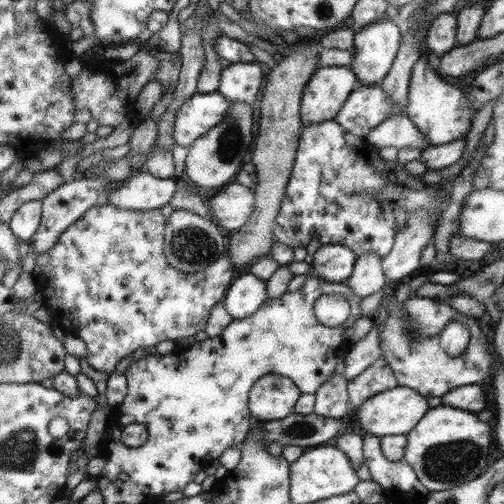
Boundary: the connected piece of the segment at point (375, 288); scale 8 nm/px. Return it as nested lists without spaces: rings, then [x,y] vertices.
[[[369,253],[355,259],[353,273],[345,281],[350,293],[361,299],[379,292],[386,283],[380,257]]]

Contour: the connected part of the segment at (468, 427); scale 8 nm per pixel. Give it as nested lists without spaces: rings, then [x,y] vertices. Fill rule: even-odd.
[[[443,404],[431,407],[421,421],[406,434],[402,461],[411,466],[417,481],[427,491],[440,492],[479,477],[487,466],[491,444],[489,426],[473,413]]]

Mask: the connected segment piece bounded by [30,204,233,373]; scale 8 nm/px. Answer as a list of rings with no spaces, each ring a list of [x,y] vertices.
[[[96,204],[88,208],[81,215],[81,218],[75,220],[73,224],[69,224],[69,226],[57,236],[57,242],[55,242],[49,250],[38,254],[36,256],[37,258],[35,258],[35,267],[30,274],[34,278],[37,290],[41,291],[43,297],[43,303],[41,305],[46,308],[50,315],[50,320],[57,326],[57,329],[60,329],[65,335],[71,334],[71,336],[83,340],[86,348],[84,358],[87,364],[97,372],[111,373],[114,366],[123,356],[131,355],[131,352],[137,350],[137,348],[146,349],[164,340],[172,340],[175,342],[179,338],[194,336],[195,332],[206,328],[206,322],[208,321],[208,316],[210,316],[212,309],[222,300],[226,294],[226,290],[230,288],[233,269],[231,268],[231,264],[229,264],[229,260],[225,258],[225,254],[223,254],[223,258],[219,258],[214,265],[207,266],[206,269],[196,273],[181,272],[171,267],[170,264],[166,262],[166,255],[163,250],[163,228],[166,228],[166,222],[165,218],[161,216],[159,209],[146,211],[119,210],[119,207],[111,206],[110,204]]]

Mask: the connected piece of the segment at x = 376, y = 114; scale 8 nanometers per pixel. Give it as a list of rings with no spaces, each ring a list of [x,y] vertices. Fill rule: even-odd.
[[[379,84],[357,85],[333,120],[345,132],[364,138],[386,121],[394,105]]]

